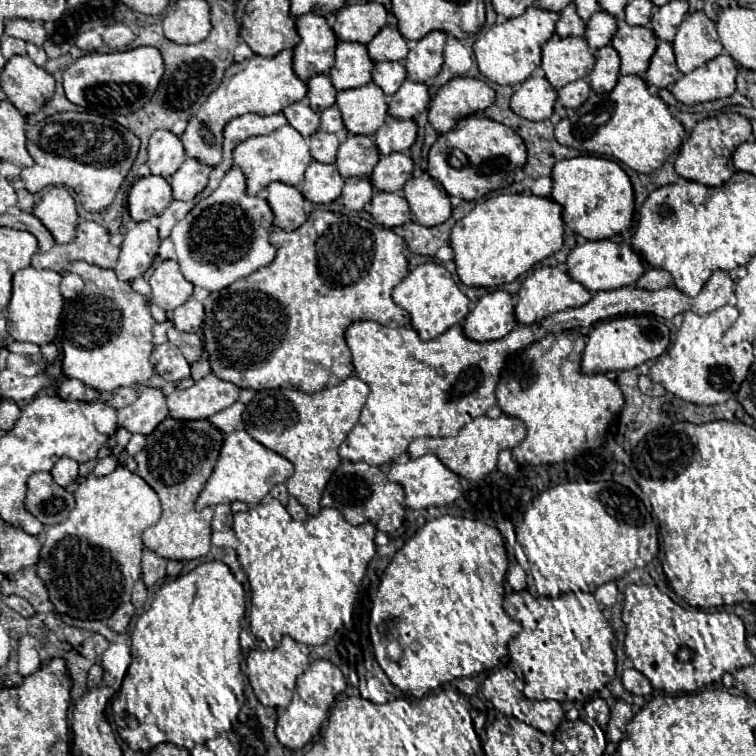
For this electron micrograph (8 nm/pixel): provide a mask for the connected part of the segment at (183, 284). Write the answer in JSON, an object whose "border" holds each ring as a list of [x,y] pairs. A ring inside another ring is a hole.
{"border":[[[177,261],[159,263],[149,277],[149,285],[153,301],[165,311],[177,309],[193,295],[193,285],[181,275]]]}

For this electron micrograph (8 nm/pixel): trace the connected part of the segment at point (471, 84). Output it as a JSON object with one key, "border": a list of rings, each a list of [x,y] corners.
{"border":[[[453,77],[431,101],[429,123],[437,133],[447,133],[459,119],[485,111],[493,99],[495,91],[489,83],[473,77]]]}

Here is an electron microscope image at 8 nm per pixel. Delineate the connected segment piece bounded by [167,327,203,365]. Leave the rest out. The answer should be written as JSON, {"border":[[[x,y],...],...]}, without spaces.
{"border":[[[169,329],[167,331],[167,337],[169,337],[169,343],[173,343],[173,347],[177,347],[183,357],[187,359],[189,365],[197,363],[203,355],[203,343],[201,343],[201,337],[195,335],[195,333],[183,333],[183,331],[177,331],[177,329]]]}

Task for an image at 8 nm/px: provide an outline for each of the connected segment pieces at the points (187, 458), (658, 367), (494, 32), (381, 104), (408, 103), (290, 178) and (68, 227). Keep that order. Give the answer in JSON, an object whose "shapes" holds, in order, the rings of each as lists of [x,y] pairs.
{"shapes":[[[[167,417],[157,425],[157,431],[147,437],[147,445],[133,455],[137,461],[137,475],[145,479],[147,485],[151,485],[163,507],[161,519],[141,535],[143,545],[149,551],[173,561],[197,559],[209,553],[213,509],[207,507],[197,511],[195,501],[217,463],[223,439],[225,435],[207,419],[183,421]]],[[[723,305],[721,309],[703,317],[687,311],[683,315],[683,325],[677,331],[675,343],[651,365],[651,381],[661,383],[665,391],[695,405],[717,405],[735,397],[741,381],[747,377],[747,371],[753,363],[753,347],[747,341],[733,347],[721,345],[723,333],[735,323],[735,319],[737,309],[731,305]]],[[[531,5],[521,17],[507,19],[501,25],[493,25],[489,31],[481,33],[473,43],[473,53],[477,59],[477,67],[485,79],[497,85],[519,85],[541,63],[541,47],[553,37],[555,23],[559,13],[545,11],[537,5]]],[[[375,83],[339,91],[337,107],[343,115],[345,129],[353,135],[373,135],[387,119],[387,99]]],[[[405,79],[399,91],[391,97],[389,115],[397,119],[413,119],[429,105],[429,89],[425,83]]],[[[261,135],[261,137],[249,137],[243,143],[239,143],[233,149],[233,165],[241,167],[241,171],[245,173],[247,179],[247,193],[249,195],[259,195],[269,183],[273,181],[281,181],[293,187],[299,187],[303,181],[303,173],[307,169],[307,165],[313,161],[313,157],[307,153],[307,157],[299,157],[299,155],[291,155],[287,151],[283,151],[285,147],[273,137],[273,135]]],[[[51,187],[41,197],[35,217],[51,231],[57,243],[69,243],[77,231],[75,199],[65,187]]]]}

